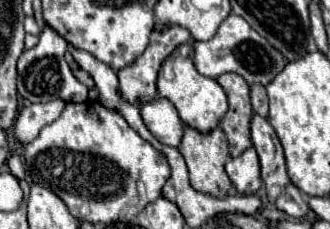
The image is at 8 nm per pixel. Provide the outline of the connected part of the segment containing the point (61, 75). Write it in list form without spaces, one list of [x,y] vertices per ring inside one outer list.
[[[45,26],[39,34],[39,42],[35,48],[25,50],[17,62],[17,92],[21,98],[37,104],[37,102],[51,102],[51,100],[65,100],[65,102],[87,102],[89,88],[79,82],[69,64],[65,62],[67,42],[49,26]]]

